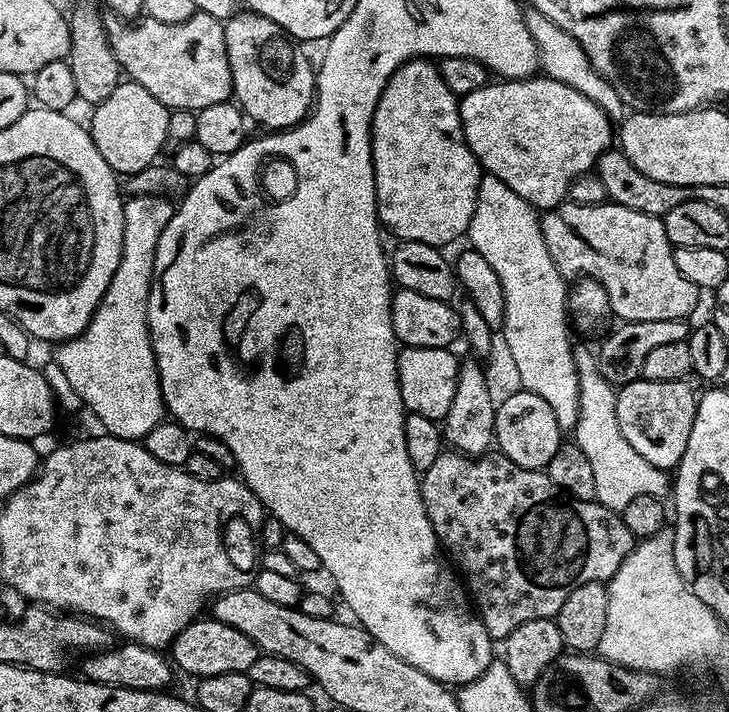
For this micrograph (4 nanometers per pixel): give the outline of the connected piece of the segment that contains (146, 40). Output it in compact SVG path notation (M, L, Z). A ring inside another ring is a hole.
M196 11L186 22L154 22L144 18L139 22L129 22L115 14L103 17L104 33L108 35L108 45L112 54L121 66L123 75L131 83L146 86L158 102L162 102L170 110L187 108L198 113L206 106L216 102L229 101L232 96L232 79L230 78L229 58L226 57L224 25L215 13Z

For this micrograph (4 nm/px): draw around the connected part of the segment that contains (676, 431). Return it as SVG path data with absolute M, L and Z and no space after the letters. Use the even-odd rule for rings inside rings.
M635 378L617 391L618 424L626 441L638 450L638 454L652 466L671 471L679 464L690 438L690 426L694 426L697 393L692 393L688 380L654 382Z

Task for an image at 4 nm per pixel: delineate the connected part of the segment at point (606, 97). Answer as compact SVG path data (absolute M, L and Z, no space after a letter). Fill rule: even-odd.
M529 11L526 19L530 26L530 34L534 34L534 42L540 51L540 63L545 77L562 82L566 86L574 86L578 94L586 94L586 98L590 98L590 102L597 104L613 122L623 121L629 115L630 109L622 102L618 90L614 90L610 82L606 82L596 73L596 69L586 58L582 46L569 32L550 22L550 18L546 18L540 12Z

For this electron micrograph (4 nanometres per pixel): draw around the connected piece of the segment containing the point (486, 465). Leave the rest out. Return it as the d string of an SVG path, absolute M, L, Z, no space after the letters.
M455 450L441 451L438 458L434 458L434 466L426 470L420 476L420 493L422 502L426 506L426 514L430 518L430 526L434 530L436 539L440 542L440 547L450 557L451 563L458 569L463 583L466 585L467 595L473 605L477 604L480 621L486 626L489 636L493 641L503 641L505 636L522 626L522 622L530 622L534 618L555 618L558 610L562 610L562 602L570 598L570 590L578 590L578 586L586 586L586 582L607 582L612 579L618 566L630 555L634 547L634 537L630 530L626 530L624 517L619 512L596 503L595 500L573 500L571 498L558 497L556 483L548 476L547 471L534 469L524 469L516 465L510 458L501 454L485 454L479 459L465 456Z

